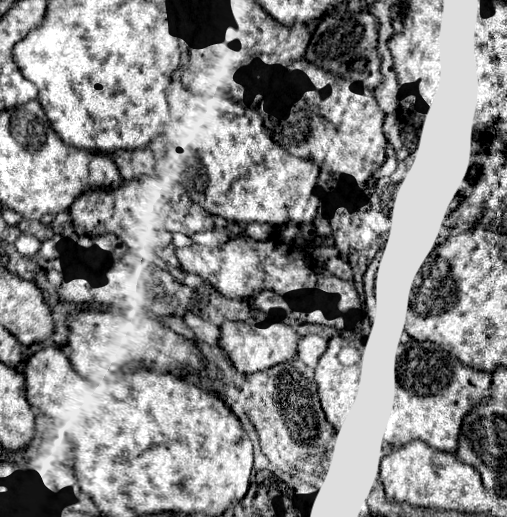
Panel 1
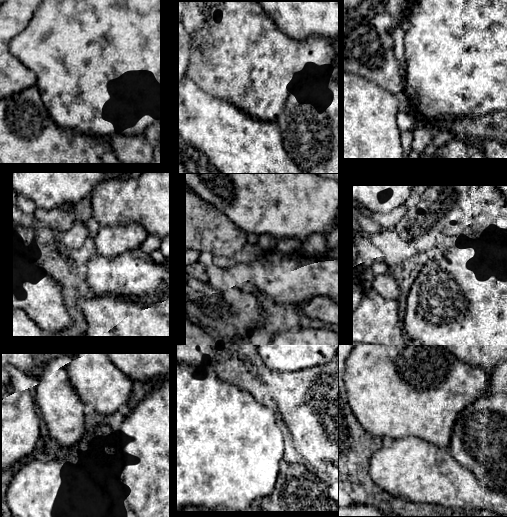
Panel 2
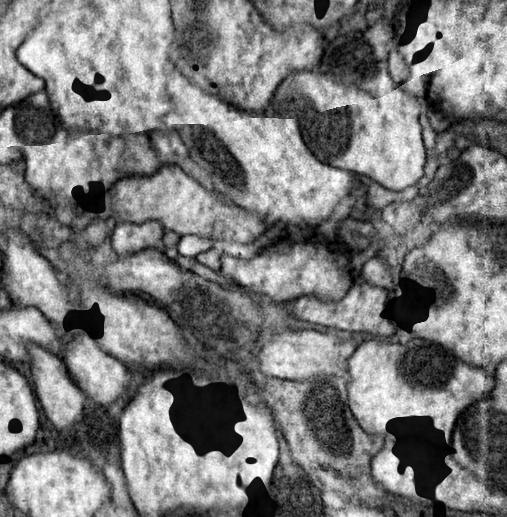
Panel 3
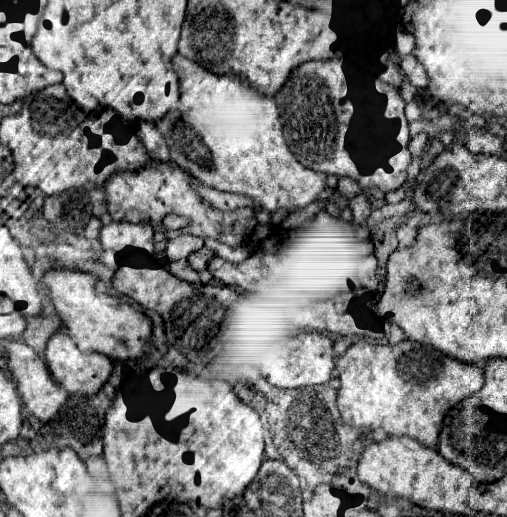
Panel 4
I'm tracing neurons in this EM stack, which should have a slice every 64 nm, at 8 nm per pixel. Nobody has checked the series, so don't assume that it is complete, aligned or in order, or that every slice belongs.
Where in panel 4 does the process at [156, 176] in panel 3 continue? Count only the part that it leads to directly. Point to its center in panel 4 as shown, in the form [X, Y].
[146, 196]

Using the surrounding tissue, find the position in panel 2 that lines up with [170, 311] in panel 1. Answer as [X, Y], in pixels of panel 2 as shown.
[218, 319]

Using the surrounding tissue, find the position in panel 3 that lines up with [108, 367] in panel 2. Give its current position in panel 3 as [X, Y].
[108, 360]

